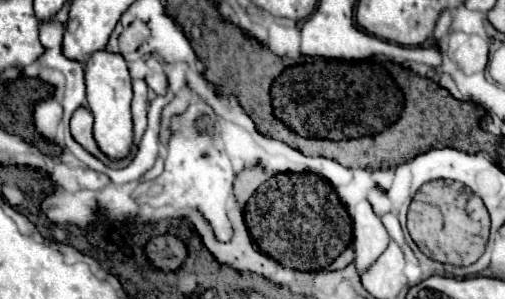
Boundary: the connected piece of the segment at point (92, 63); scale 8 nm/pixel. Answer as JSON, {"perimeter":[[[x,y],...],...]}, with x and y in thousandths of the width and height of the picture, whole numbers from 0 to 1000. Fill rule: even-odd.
{"perimeter":[[[208,164],[188,171],[168,217],[168,278],[172,278],[172,344],[184,371],[188,418],[184,452],[200,505],[220,532],[240,532],[255,512],[263,478],[263,411],[259,411],[259,258],[255,224],[244,184],[216,177]]]}

